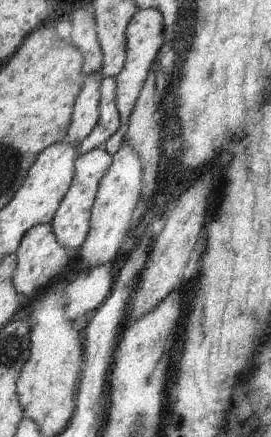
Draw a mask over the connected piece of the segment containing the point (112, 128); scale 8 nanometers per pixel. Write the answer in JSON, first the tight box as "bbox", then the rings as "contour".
{"bbox":[77,78,121,156],"contour":[[[105,78],[101,84],[101,100],[99,100],[99,124],[93,133],[77,147],[77,156],[87,154],[91,150],[104,147],[121,128],[121,118],[117,106],[118,83],[116,78]]]}

